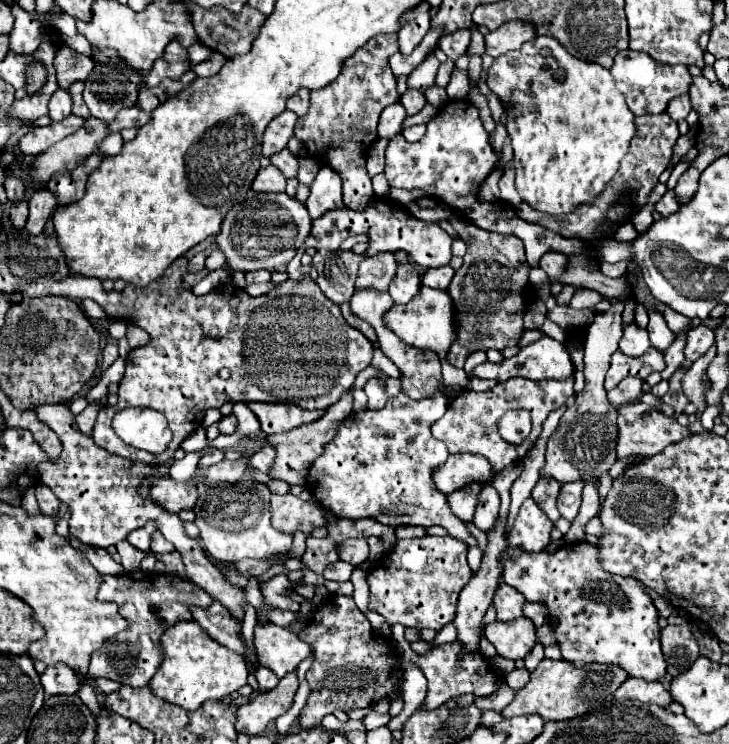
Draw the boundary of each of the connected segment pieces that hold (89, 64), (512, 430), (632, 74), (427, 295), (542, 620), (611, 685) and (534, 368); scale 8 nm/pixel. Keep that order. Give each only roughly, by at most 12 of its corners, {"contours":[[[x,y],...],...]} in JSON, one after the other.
{"contours":[[[62,44],[54,68],[60,88],[86,80],[94,68],[90,56]],[[512,410],[500,418],[500,434],[520,444],[530,434],[526,410]],[[622,50],[610,68],[634,116],[688,94],[686,66]],[[422,286],[392,304],[384,326],[414,348],[434,350],[446,387],[466,388],[464,370],[445,359],[456,336],[444,290]],[[544,604],[524,606],[524,616],[536,626],[548,624]],[[544,658],[504,718],[568,720],[614,698],[628,672]],[[544,336],[474,376],[504,382],[566,380],[574,364],[564,344]]]}

